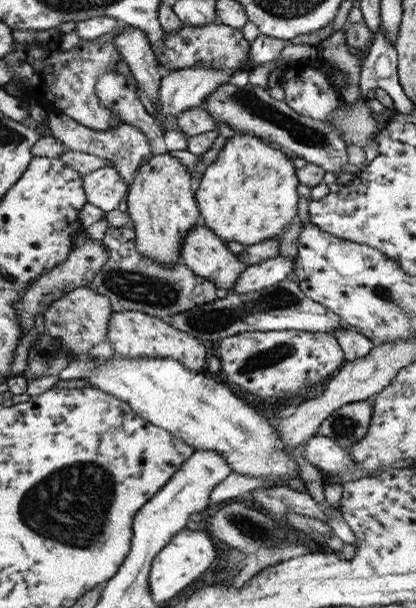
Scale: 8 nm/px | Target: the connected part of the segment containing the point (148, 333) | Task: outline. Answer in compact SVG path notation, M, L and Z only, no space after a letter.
M140 311L114 312L113 319L109 320L109 340L114 353L126 359L138 359L139 357L170 357L182 362L194 372L206 367L206 349L198 343L197 338L189 333L184 333L168 323L164 319L158 319Z

